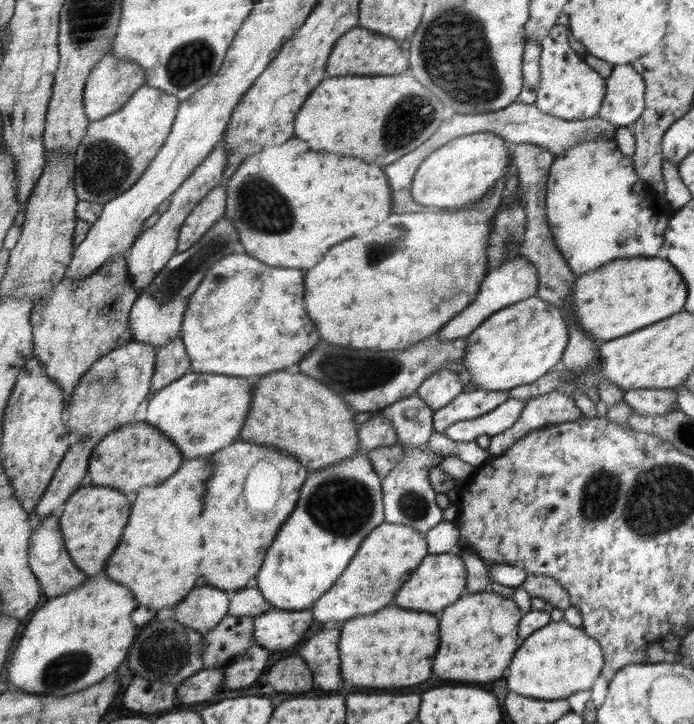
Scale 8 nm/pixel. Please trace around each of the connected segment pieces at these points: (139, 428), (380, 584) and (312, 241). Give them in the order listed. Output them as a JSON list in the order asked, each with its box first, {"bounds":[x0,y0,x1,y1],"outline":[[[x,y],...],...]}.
[{"bounds":[88,418,183,494],"outline":[[[140,418],[135,423],[126,424],[113,431],[95,444],[90,457],[88,474],[92,484],[119,488],[123,494],[137,492],[141,486],[159,486],[171,478],[183,464],[181,450],[158,428]]]},{"bounds":[311,522,429,622],"outline":[[[383,522],[359,548],[359,556],[351,562],[351,568],[343,572],[343,580],[311,608],[314,620],[329,622],[329,620],[347,620],[359,614],[375,614],[377,610],[389,606],[397,596],[397,590],[411,578],[417,567],[429,554],[425,534],[405,524]]]},{"bounds":[226,138,393,268],"outline":[[[301,138],[267,146],[243,159],[227,187],[226,216],[238,230],[245,252],[267,264],[285,268],[315,268],[331,246],[357,238],[385,222],[393,212],[393,190],[379,164],[357,158],[313,152]]]}]

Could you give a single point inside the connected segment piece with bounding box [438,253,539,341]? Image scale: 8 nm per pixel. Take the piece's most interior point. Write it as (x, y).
(516, 279)

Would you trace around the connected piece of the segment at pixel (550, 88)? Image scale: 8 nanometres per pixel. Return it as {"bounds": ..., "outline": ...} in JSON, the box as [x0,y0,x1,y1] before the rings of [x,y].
{"bounds":[536,24,606,120],"outline":[[[557,24],[550,29],[541,51],[541,84],[536,106],[548,115],[563,120],[595,117],[606,96],[606,81],[569,48],[568,26]]]}

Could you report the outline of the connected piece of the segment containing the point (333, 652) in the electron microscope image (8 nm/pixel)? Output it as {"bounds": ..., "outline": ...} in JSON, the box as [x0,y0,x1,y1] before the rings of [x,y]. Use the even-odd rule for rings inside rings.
{"bounds":[298,630,341,690],"outline":[[[321,630],[300,648],[298,654],[313,670],[314,682],[323,690],[337,690],[341,678],[339,630]]]}

